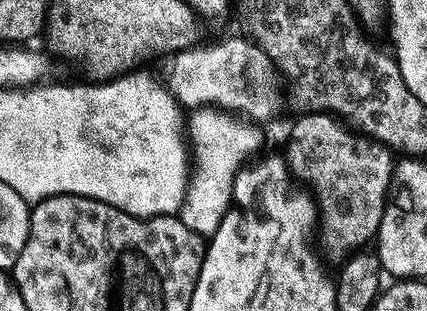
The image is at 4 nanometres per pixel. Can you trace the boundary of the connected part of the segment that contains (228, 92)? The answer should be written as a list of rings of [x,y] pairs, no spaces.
[[[241,34],[231,37],[230,40],[211,44],[207,48],[201,47],[187,48],[172,57],[173,69],[169,72],[167,87],[177,103],[191,110],[200,106],[220,106],[222,109],[244,114],[255,122],[271,119],[273,111],[277,108],[277,96],[279,100],[279,74],[267,58],[267,54],[263,54],[261,47]]]

